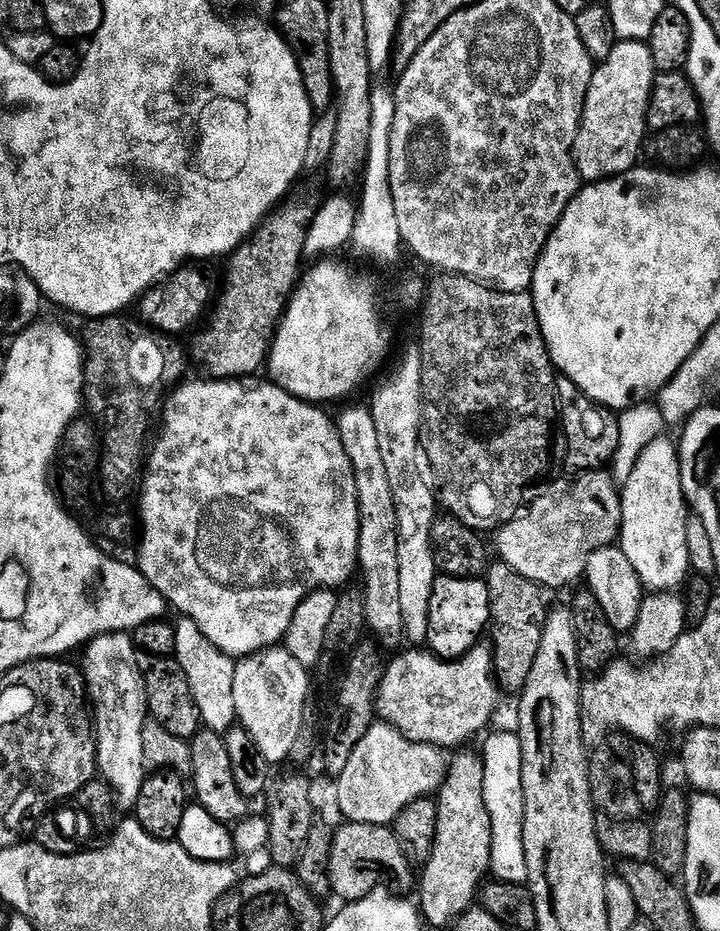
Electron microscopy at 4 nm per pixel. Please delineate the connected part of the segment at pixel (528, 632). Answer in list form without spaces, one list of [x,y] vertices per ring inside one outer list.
[[[506,563],[496,565],[486,575],[488,593],[492,603],[491,631],[496,631],[494,639],[494,674],[501,689],[523,689],[530,678],[534,658],[538,658],[538,646],[542,646],[544,622],[548,618],[549,605],[544,605],[545,593],[540,585],[530,578],[522,578]]]

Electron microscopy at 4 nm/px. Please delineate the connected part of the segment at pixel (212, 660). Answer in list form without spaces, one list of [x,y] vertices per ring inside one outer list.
[[[180,618],[175,621],[176,654],[175,659],[186,670],[186,682],[190,682],[190,694],[194,694],[194,702],[200,711],[203,727],[209,732],[228,732],[236,723],[236,706],[234,704],[234,674],[237,661],[226,655],[221,648],[193,620]]]

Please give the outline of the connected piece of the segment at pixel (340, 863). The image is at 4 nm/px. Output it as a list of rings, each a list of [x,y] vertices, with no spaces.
[[[351,822],[341,823],[341,828],[337,827],[332,834],[332,853],[330,854],[330,870],[328,871],[329,876],[332,877],[332,892],[335,895],[341,896],[341,901],[351,902],[353,900],[361,900],[362,898],[366,898],[371,892],[377,891],[381,887],[380,884],[383,880],[388,880],[387,887],[391,889],[393,893],[396,894],[408,894],[408,891],[413,891],[414,888],[414,876],[412,880],[412,868],[408,865],[408,860],[410,861],[409,853],[406,851],[405,845],[402,843],[401,838],[396,835],[391,827],[385,826],[383,824],[354,824]]]

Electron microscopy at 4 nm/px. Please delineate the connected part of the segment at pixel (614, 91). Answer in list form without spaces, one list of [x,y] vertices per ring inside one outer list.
[[[621,40],[613,43],[608,57],[595,65],[592,85],[584,103],[584,121],[580,124],[580,133],[576,139],[574,155],[580,179],[584,182],[599,182],[612,176],[621,176],[641,163],[640,151],[645,151],[650,136],[650,109],[652,92],[656,86],[658,69],[647,43],[638,40]]]

